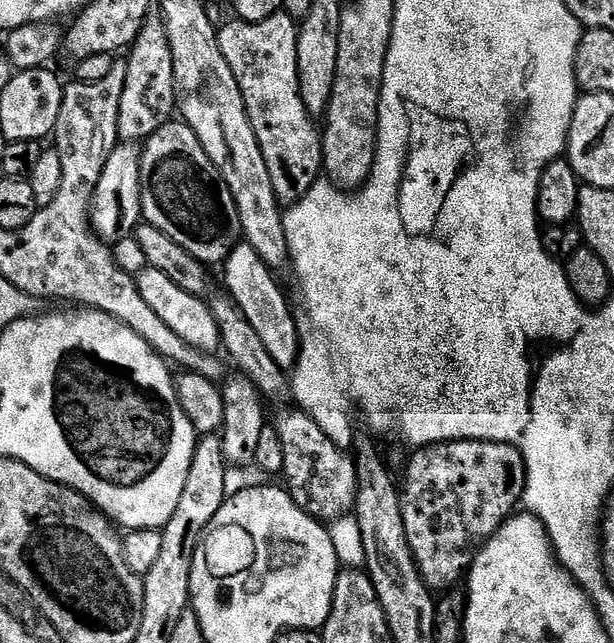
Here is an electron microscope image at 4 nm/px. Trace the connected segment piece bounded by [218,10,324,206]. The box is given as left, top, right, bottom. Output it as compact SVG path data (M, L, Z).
M283 10L270 14L270 18L262 18L262 22L232 18L218 32L222 58L234 70L254 138L258 138L262 158L266 158L266 170L270 170L274 194L284 206L299 202L321 179L324 167L322 132L300 93L299 37L297 21Z

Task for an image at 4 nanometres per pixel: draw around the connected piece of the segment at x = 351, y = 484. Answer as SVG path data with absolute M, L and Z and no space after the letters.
M303 410L290 420L275 421L274 427L282 440L282 450L286 450L282 473L283 479L288 479L286 491L296 505L321 522L340 520L347 512L349 515L356 507L355 459L348 457L345 449L334 443Z

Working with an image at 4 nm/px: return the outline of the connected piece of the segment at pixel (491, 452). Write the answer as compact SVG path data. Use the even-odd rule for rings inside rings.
M444 440L441 444L425 444L411 454L404 472L404 484L402 480L399 489L408 546L416 560L416 569L429 589L448 590L461 583L476 553L523 501L524 458L512 444L495 444L489 440Z

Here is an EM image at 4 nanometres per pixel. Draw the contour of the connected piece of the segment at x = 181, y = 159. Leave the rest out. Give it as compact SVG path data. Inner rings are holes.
M169 122L147 140L140 153L140 210L143 219L174 238L204 265L223 265L238 243L240 219L234 198L210 162L202 142L183 122Z

